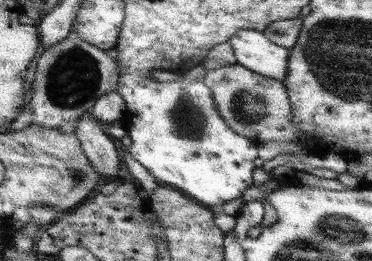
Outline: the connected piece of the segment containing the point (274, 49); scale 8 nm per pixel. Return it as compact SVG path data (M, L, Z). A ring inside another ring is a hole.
M240 29L228 39L237 63L249 71L284 82L289 49L274 44L263 32Z

